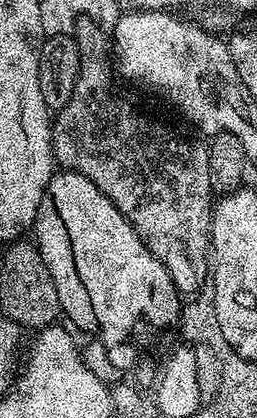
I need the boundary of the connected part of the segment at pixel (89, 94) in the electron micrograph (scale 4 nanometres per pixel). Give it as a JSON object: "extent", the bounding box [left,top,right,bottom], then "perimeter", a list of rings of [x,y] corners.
{"extent":[51,21,213,296],"perimeter":[[[84,21],[78,27],[79,75],[73,88],[73,96],[65,108],[54,115],[51,124],[51,147],[55,161],[63,170],[72,170],[97,184],[97,188],[116,208],[123,213],[127,223],[137,232],[137,236],[147,245],[149,252],[169,272],[176,290],[183,296],[200,294],[208,285],[213,274],[211,252],[211,216],[213,213],[213,193],[210,188],[209,158],[206,145],[186,142],[178,138],[167,126],[154,122],[147,114],[142,114],[135,106],[115,98],[111,85],[115,78],[111,75],[113,58],[107,55],[109,38],[97,23]]]}

